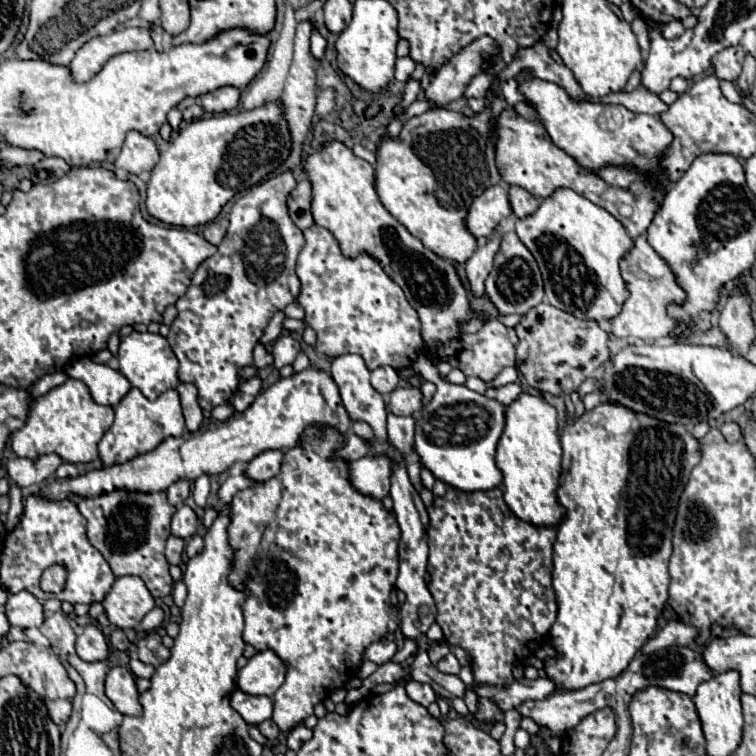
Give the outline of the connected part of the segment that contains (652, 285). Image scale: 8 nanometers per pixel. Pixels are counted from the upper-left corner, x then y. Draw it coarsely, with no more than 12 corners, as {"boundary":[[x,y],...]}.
{"boundary":[[646,237],[620,259],[628,299],[610,319],[616,337],[660,339],[684,291]]}

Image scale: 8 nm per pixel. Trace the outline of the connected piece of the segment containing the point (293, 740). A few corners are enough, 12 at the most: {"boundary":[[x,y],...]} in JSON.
{"boundary":[[298,725],[286,739],[288,749],[298,751],[312,737],[312,729]]}

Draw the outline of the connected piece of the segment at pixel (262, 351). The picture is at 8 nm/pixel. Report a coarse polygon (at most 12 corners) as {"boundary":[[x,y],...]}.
{"boundary":[[262,343],[254,347],[254,367],[264,369],[272,363],[272,355]]}

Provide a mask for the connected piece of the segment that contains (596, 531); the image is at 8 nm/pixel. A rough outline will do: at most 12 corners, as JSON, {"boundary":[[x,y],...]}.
{"boundary":[[564,419],[546,673],[618,677],[668,603],[700,441]]}

